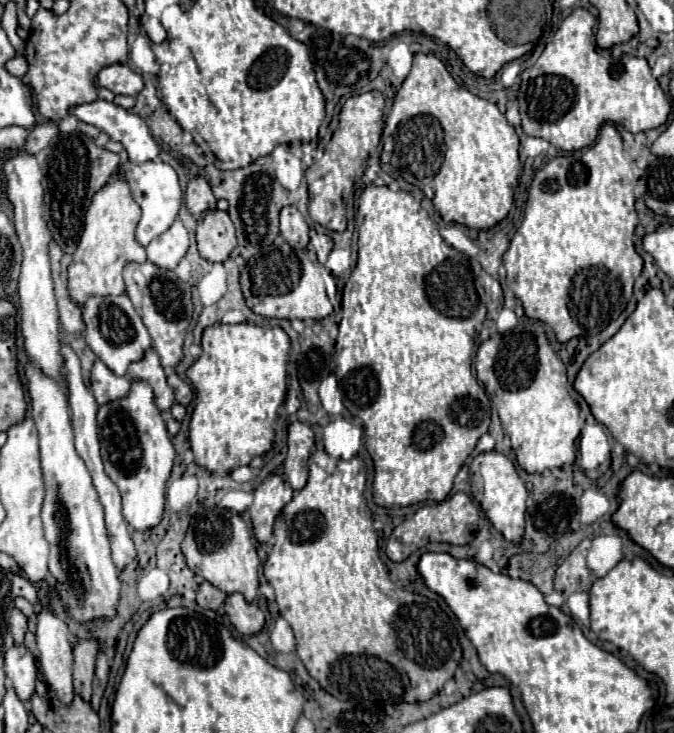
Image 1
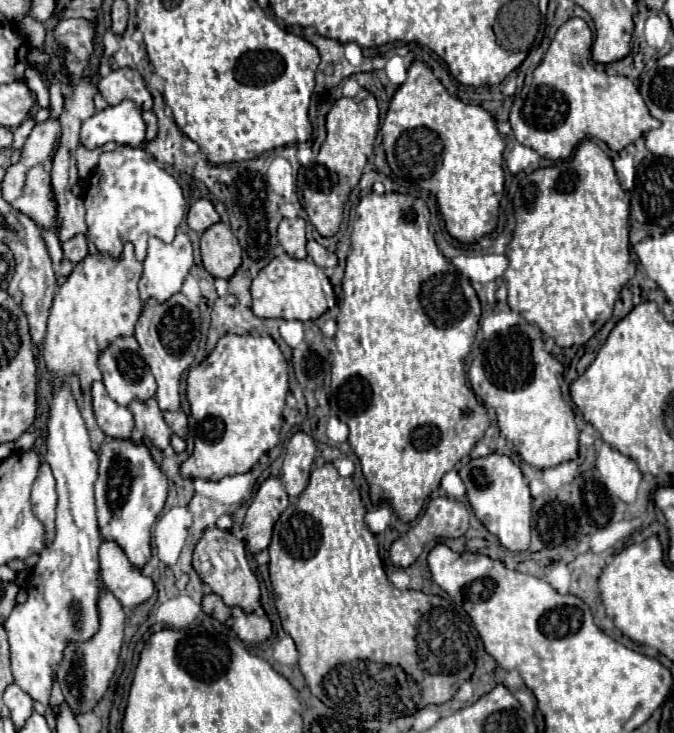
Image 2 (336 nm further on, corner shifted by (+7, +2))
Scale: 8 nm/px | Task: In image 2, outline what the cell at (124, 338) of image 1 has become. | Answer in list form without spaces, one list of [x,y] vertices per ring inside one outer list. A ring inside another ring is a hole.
[[[117,337],[115,341],[111,341],[111,345],[107,349],[103,349],[99,353],[99,369],[103,373],[103,383],[109,391],[109,395],[119,403],[119,405],[127,405],[133,399],[145,401],[149,397],[155,395],[155,377],[151,373],[151,369],[147,369],[147,361],[139,349],[139,343],[135,341],[135,337]]]

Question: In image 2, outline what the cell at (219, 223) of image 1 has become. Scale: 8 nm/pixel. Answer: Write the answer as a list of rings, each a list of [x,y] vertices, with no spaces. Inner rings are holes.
[[[215,223],[201,235],[203,267],[221,279],[229,279],[241,265],[241,247],[229,225]]]

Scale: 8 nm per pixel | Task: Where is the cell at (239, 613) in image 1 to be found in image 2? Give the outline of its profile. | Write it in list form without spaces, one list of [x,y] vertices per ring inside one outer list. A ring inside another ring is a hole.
[[[233,607],[233,631],[245,643],[261,643],[271,635],[271,623],[267,617],[259,617],[257,613],[245,613],[239,607]]]

